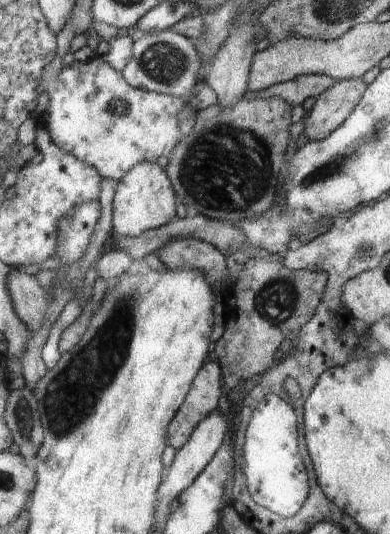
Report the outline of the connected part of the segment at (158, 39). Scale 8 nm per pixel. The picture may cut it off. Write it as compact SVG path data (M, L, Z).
M171 28L149 32L141 39L133 41L131 61L125 65L121 75L126 83L137 89L181 99L190 98L202 85L199 69L203 59L197 53L194 43L195 41L187 39L185 35L171 31Z

